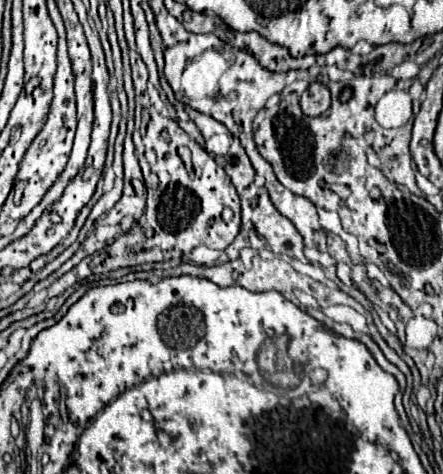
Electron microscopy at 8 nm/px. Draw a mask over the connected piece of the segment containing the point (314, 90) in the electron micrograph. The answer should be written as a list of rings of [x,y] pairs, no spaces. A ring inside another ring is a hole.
[[[321,82],[309,84],[309,88],[301,96],[303,114],[315,118],[315,116],[321,116],[329,106],[331,106],[331,94],[327,86],[323,86]]]

